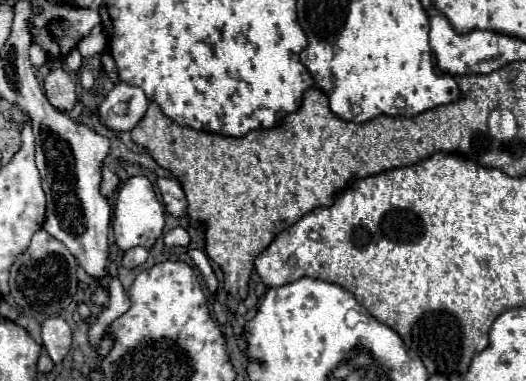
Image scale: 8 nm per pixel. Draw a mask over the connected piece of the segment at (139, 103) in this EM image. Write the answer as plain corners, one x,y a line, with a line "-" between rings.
126,82
116,84
98,106
100,124
112,132
132,130
146,114
148,100
144,92

